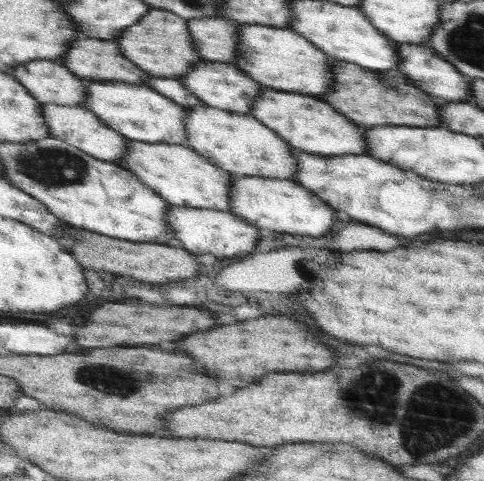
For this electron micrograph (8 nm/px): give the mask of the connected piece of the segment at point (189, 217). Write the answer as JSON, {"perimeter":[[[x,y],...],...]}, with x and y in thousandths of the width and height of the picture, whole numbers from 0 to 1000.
{"perimeter":[[[357,428],[349,441],[349,464],[362,476],[362,495],[349,507],[386,516],[405,530],[440,528],[452,536],[477,536],[523,524],[535,503],[539,478],[477,439],[457,435]]]}

